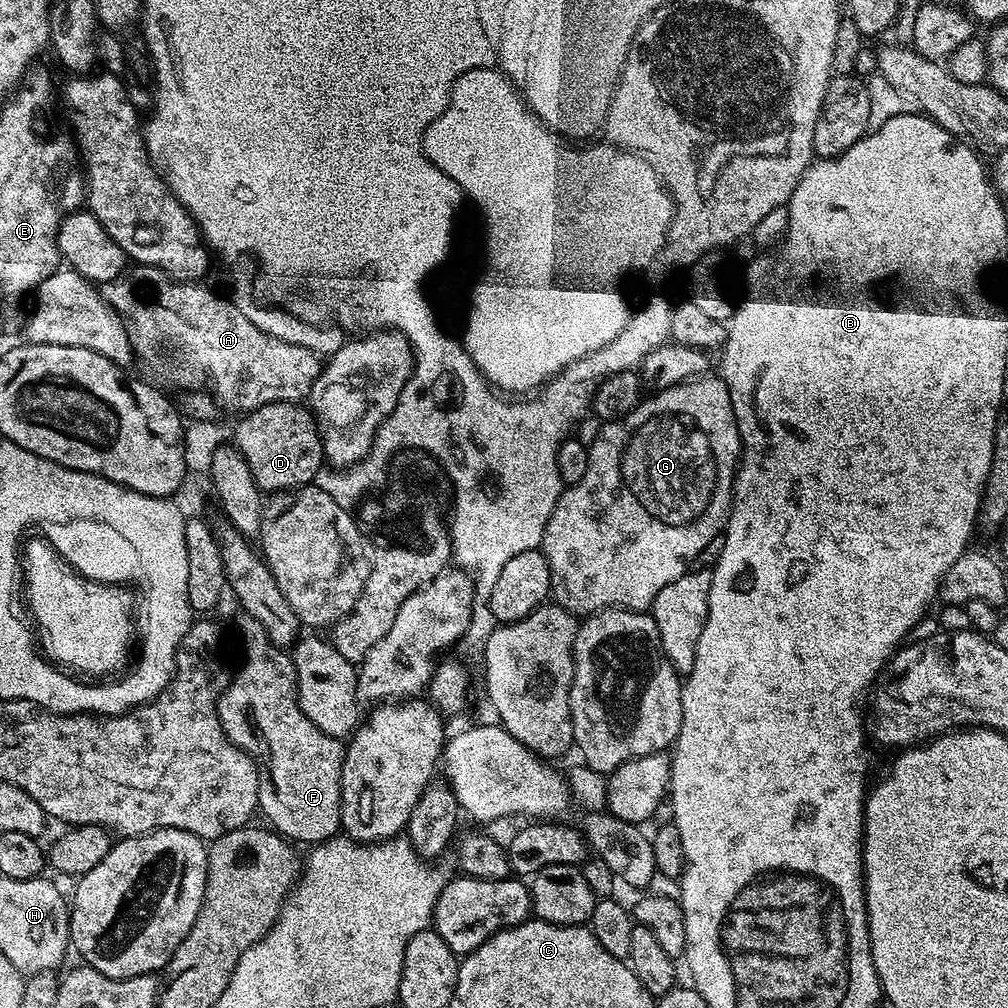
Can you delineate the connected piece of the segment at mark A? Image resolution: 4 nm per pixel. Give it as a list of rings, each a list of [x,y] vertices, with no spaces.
[[[133,263],[120,273],[117,280],[107,285],[106,299],[119,312],[128,328],[135,359],[138,364],[140,360],[144,367],[143,375],[165,389],[192,390],[197,387],[196,380],[208,380],[207,387],[217,405],[224,407],[225,404],[233,408],[236,414],[252,412],[267,404],[303,401],[320,376],[321,357],[303,346],[291,345],[290,342],[263,333],[232,304],[227,295],[219,296],[202,285],[200,282],[173,280],[160,268],[137,263]]]

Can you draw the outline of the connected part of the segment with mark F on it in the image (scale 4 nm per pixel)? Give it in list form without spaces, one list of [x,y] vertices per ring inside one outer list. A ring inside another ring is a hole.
[[[243,614],[237,616],[236,640],[240,643],[240,669],[237,672],[235,670],[228,681],[228,688],[220,696],[222,730],[234,745],[247,745],[247,740],[252,743],[251,751],[266,777],[267,787],[268,784],[272,787],[272,792],[261,791],[258,805],[259,811],[268,815],[267,823],[289,841],[301,840],[307,846],[331,840],[341,831],[340,783],[345,745],[333,736],[322,734],[322,730],[318,730],[318,726],[314,726],[314,722],[302,714],[296,693],[296,664],[291,655],[266,638],[266,632],[257,620]],[[244,716],[252,716],[248,720],[249,728]]]

